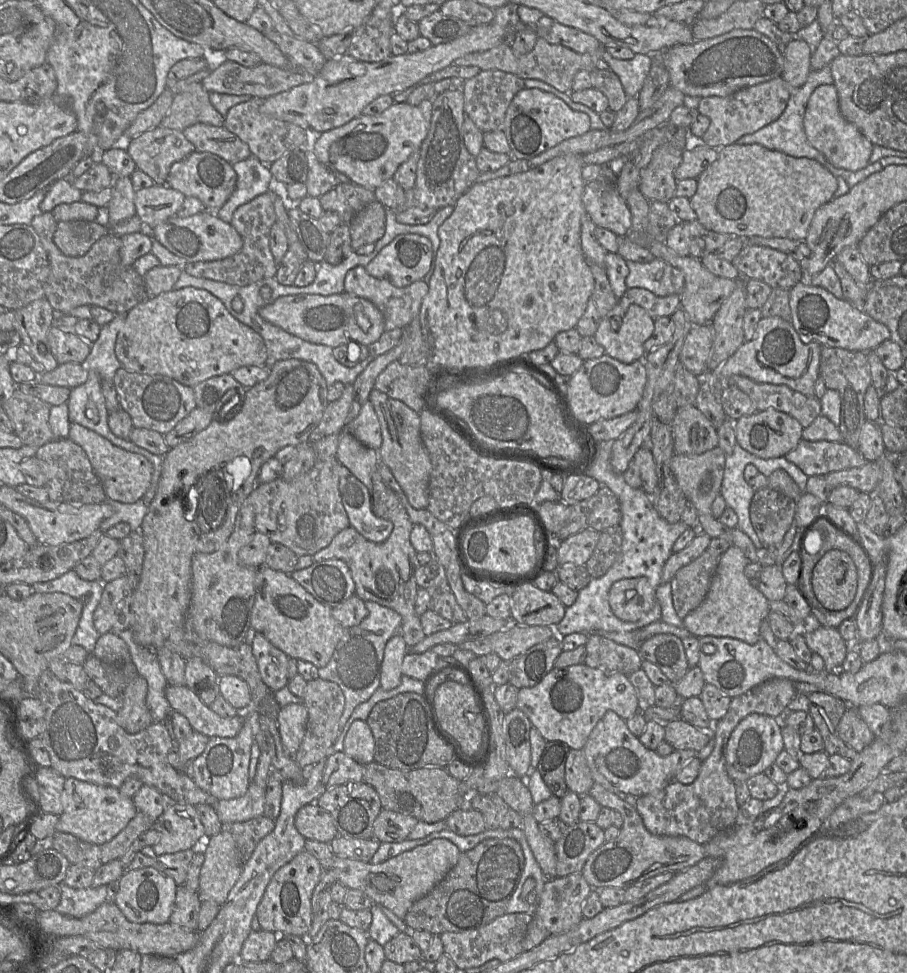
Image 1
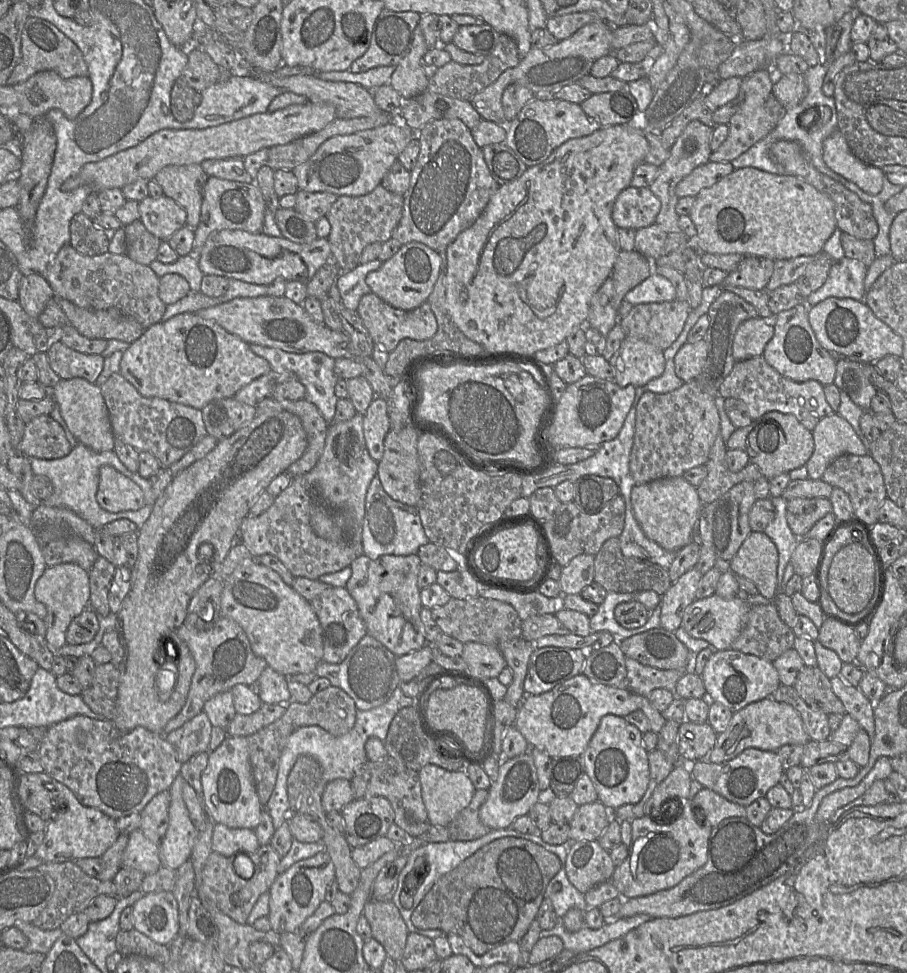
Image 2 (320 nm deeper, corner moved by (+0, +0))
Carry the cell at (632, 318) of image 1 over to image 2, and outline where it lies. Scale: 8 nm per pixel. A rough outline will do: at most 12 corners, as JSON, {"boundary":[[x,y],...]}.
{"boundary":[[626,336],[609,363],[620,387],[660,377],[662,350]]}

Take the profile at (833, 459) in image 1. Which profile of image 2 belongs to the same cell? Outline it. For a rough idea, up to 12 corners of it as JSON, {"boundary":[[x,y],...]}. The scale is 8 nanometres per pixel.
{"boundary":[[869,455],[835,459],[821,478],[850,498],[869,525],[887,498],[878,463]]}

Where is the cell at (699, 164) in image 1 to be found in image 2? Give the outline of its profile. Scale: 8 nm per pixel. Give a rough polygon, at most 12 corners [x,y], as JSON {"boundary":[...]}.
{"boundary":[[708,161],[676,186],[679,198],[693,196],[734,171],[731,162]]}

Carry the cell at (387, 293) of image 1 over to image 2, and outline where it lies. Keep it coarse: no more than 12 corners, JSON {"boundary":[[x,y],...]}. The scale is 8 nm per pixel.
{"boundary":[[370,292],[356,311],[388,353],[427,340],[437,321],[427,301],[401,310]]}

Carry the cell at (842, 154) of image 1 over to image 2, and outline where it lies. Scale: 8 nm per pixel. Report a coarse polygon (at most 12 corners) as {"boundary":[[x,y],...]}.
{"boundary":[[839,128],[823,141],[831,170],[873,195],[884,171],[858,159]]}

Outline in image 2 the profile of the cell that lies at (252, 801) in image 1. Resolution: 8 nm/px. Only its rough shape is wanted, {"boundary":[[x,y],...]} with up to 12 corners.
{"boundary":[[215,823],[212,851],[223,856],[253,853],[255,830]]}

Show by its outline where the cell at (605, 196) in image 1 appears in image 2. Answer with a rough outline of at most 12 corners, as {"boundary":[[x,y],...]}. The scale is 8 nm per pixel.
{"boundary":[[649,187],[624,189],[612,219],[639,230],[656,223],[661,201]]}

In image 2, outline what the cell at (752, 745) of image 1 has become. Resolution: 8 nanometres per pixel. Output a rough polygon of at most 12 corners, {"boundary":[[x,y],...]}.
{"boundary":[[777,751],[690,764],[703,787],[743,806],[785,773]]}

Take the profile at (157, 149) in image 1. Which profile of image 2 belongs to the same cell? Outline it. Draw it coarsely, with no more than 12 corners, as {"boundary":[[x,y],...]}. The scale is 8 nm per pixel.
{"boundary":[[200,164],[168,165],[154,177],[195,230],[208,176]]}

